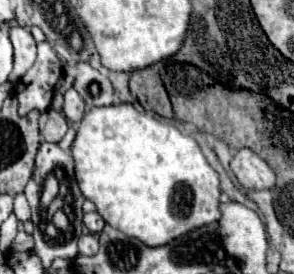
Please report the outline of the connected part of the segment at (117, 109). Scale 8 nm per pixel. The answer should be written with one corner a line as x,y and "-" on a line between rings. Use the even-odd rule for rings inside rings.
118,104
118,106
102,106
102,108
90,108
82,122
78,124
78,134
76,134
76,140
72,144
72,156
74,156
74,162
76,162
76,182
82,190
82,194
92,200
96,204
96,210
98,214
114,228
118,228
120,232
132,236
132,238
140,238
140,242
144,242
146,246
164,246
168,242
172,242
174,238
182,236
182,234
188,234
200,226
206,226
206,224
212,224
212,222
218,222
220,220
220,176
218,172
208,164
206,156
202,154
202,148
198,146
198,142
188,136
188,134
182,134
176,126
172,124
166,124
166,122
160,122
156,118
152,118
150,114
142,114
138,112
132,104

